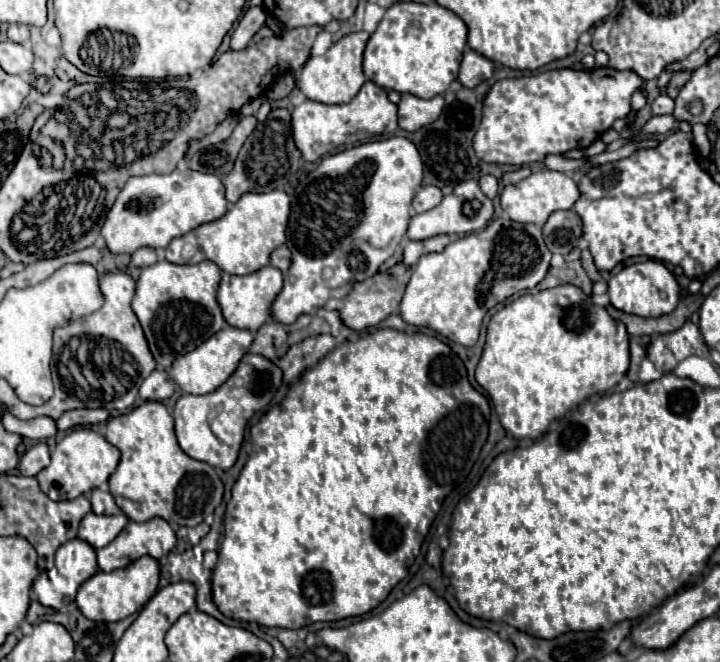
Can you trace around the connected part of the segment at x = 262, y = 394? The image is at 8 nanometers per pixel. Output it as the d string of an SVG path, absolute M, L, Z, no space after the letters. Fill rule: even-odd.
M246 353L234 375L214 393L182 395L174 407L176 439L182 451L212 467L230 469L236 463L248 419L270 403L282 383L282 371L262 355Z

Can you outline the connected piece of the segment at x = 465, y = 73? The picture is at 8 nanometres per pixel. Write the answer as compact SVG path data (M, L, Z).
M466 49L464 51L464 59L462 59L462 73L458 73L458 81L462 81L462 85L474 89L478 87L482 81L490 79L494 75L494 61L486 59L484 55Z

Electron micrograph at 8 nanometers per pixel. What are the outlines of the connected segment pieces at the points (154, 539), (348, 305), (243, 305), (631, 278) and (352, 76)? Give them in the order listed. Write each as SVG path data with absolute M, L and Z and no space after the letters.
M150 519L146 523L130 521L124 531L106 547L98 549L98 567L102 571L116 571L130 561L150 555L160 559L176 547L176 533L164 519Z
M398 263L392 269L388 269L386 273L376 273L374 277L356 283L354 289L350 291L350 295L344 297L344 305L340 309L340 317L346 323L346 327L360 331L360 329L372 327L372 325L380 323L382 319L398 313L398 305L402 301L402 295L404 295L410 275L412 275L412 267Z
M266 265L260 271L244 277L222 273L222 281L218 285L218 303L226 323L248 331L260 329L270 319L270 305L280 293L280 289L282 289L282 271L278 271L272 265Z
M644 261L628 265L620 273L610 277L608 295L618 311L632 313L638 317L660 317L676 309L680 299L680 285L660 261Z
M366 31L350 33L350 35L342 37L338 43L334 43L326 51L326 55L310 57L298 79L300 91L308 99L320 101L320 103L350 103L366 81L364 71L362 71L362 55L364 55L368 39L370 39L370 33L366 33Z

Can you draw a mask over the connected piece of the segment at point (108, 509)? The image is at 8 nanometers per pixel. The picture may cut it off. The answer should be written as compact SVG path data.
M76 429L56 445L50 465L42 469L36 479L40 483L40 489L52 501L76 499L78 495L90 493L94 489L90 493L92 511L96 515L118 515L120 507L114 503L114 497L110 495L110 491L102 491L108 489L108 479L116 471L118 459L120 459L120 451L114 445L110 445L100 433L92 429Z

